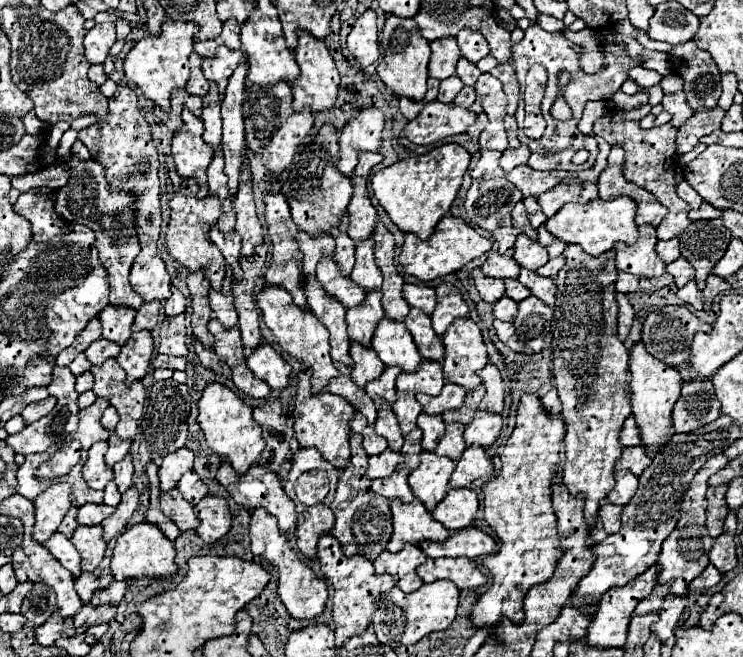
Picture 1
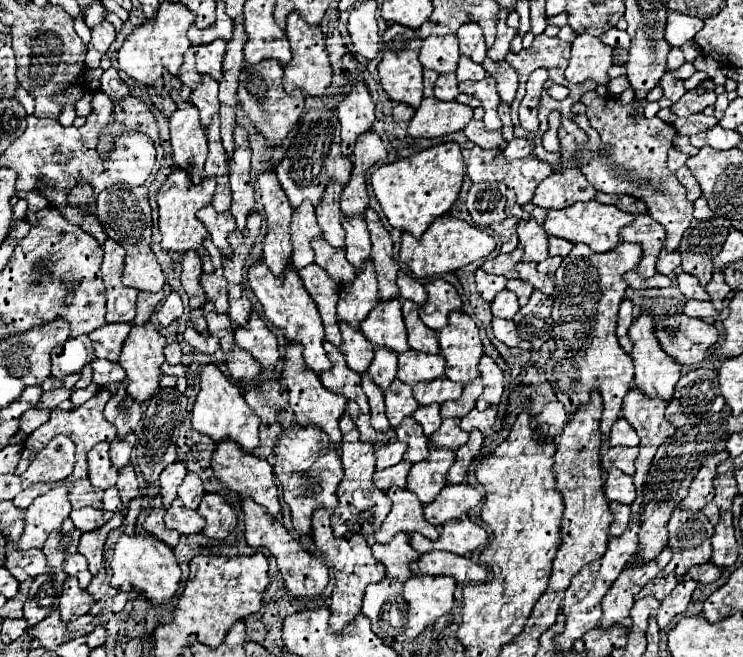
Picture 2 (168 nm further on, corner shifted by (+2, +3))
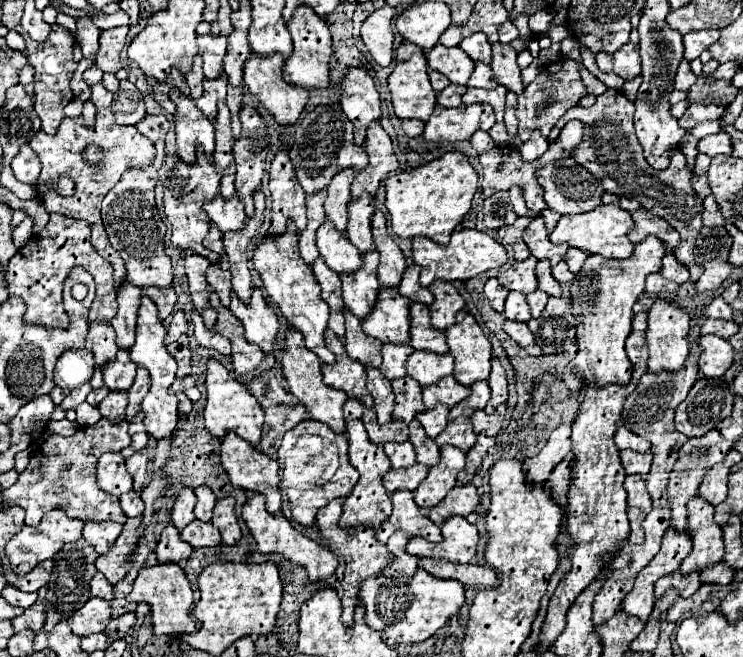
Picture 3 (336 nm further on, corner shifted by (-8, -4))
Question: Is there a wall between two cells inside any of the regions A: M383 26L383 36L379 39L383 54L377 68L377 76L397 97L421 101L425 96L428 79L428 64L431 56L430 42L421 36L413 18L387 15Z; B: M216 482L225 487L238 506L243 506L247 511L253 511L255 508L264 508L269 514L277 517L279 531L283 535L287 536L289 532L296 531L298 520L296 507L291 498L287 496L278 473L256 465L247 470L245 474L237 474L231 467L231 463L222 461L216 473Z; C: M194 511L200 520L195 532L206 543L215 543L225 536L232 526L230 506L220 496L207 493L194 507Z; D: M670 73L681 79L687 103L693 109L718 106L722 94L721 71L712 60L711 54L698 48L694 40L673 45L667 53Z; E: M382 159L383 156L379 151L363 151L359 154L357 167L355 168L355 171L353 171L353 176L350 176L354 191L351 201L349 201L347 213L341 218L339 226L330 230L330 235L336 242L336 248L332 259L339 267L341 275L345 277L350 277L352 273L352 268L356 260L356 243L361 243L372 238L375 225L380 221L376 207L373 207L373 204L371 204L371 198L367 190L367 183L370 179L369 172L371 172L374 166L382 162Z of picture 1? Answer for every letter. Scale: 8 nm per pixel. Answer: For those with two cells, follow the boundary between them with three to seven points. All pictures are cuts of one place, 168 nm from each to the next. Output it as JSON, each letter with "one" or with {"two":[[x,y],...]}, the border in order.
{"A":"one","B":"one","C":"one","D":"one","E":{"two":[[347,212],[349,218],[346,227],[347,235],[352,241],[356,242]]}}

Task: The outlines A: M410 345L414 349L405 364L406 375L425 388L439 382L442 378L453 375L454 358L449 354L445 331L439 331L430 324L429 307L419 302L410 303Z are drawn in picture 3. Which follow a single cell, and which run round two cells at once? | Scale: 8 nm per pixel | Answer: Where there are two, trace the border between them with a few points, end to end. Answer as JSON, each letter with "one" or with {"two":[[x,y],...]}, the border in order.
{"A":{"two":[[414,350],[426,349],[441,354],[448,353]]}}

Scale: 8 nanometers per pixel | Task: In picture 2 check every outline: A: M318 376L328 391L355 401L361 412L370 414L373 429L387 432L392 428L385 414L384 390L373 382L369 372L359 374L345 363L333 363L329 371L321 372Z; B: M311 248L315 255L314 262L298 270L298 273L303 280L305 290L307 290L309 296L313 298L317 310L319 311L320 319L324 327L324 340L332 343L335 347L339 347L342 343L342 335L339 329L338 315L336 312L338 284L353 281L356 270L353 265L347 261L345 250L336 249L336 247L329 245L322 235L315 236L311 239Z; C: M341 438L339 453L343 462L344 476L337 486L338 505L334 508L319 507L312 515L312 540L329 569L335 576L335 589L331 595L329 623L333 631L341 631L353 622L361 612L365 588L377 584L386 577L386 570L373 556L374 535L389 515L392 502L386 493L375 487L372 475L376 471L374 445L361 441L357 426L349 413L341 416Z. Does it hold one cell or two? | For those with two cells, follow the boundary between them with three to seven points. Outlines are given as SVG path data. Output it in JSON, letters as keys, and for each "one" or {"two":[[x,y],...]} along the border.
{"A":{"two":[[360,374],[360,386],[367,399],[370,413]]},"B":{"two":[[313,262],[325,272],[337,284]]},"C":{"two":[[331,509],[330,526],[337,536],[358,532],[371,544]]}}

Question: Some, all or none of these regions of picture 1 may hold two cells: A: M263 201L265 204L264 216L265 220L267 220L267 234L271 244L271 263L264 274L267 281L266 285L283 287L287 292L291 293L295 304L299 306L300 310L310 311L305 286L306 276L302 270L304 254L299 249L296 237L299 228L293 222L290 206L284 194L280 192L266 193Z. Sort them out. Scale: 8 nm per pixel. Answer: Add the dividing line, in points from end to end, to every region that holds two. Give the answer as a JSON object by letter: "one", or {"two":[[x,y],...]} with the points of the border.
{"A":"one"}

